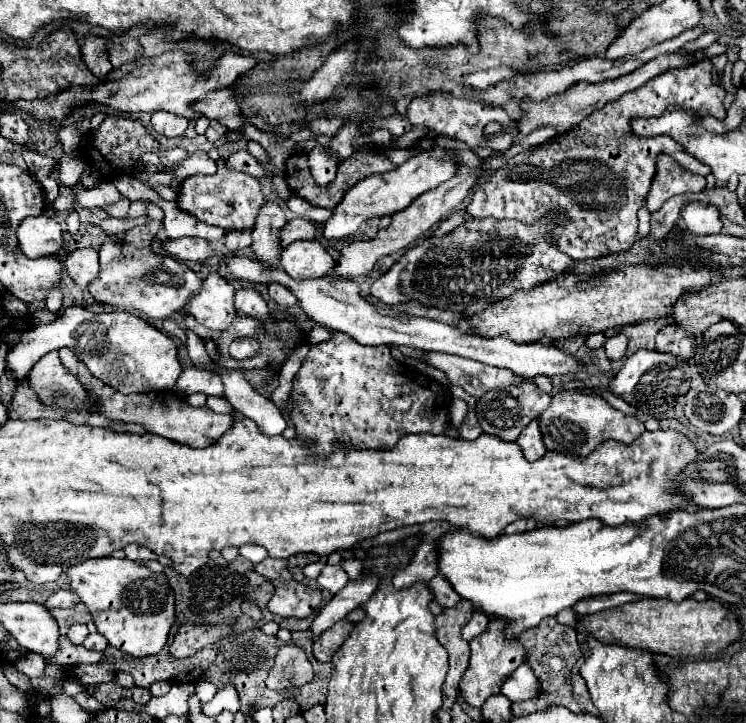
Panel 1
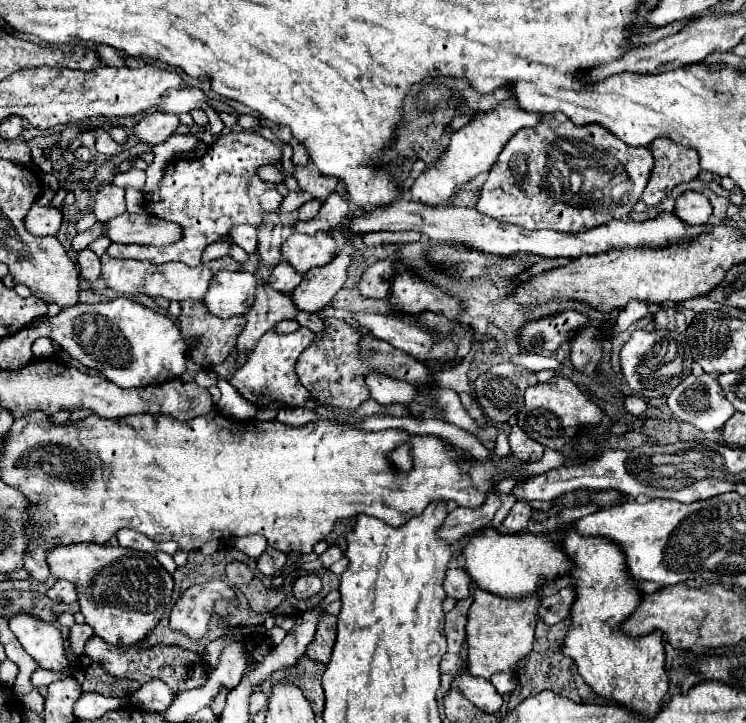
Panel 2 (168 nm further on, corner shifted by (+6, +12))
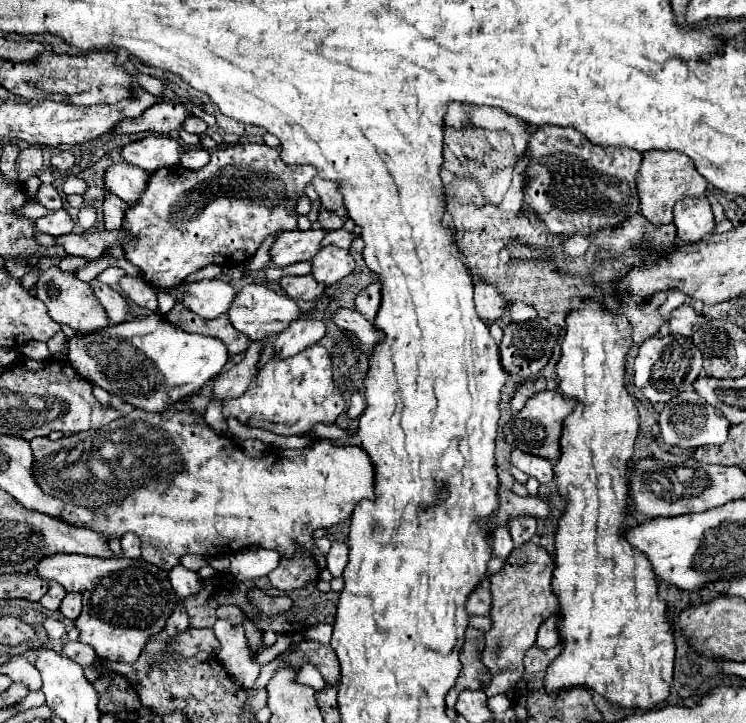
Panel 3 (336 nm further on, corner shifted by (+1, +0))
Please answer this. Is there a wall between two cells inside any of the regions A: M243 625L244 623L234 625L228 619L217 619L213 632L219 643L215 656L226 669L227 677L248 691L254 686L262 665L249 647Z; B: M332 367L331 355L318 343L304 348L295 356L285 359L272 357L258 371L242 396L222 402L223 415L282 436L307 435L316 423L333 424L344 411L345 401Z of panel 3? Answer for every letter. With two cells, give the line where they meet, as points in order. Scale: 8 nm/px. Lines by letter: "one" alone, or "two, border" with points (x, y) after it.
A: one
B: one

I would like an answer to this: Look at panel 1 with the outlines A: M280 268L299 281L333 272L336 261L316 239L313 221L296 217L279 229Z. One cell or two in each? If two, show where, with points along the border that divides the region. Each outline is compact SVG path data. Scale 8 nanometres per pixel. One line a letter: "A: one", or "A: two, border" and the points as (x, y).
A: two, border (315, 239), (292, 241), (282, 249)

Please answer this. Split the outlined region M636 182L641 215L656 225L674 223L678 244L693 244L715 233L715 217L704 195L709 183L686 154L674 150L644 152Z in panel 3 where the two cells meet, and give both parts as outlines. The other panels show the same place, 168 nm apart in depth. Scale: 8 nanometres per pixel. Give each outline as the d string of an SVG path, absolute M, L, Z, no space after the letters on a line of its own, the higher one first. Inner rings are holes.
M674 150L644 152L636 182L639 211L650 223L656 225L673 223L674 205L686 198L705 196L709 186L704 176L698 173L694 161L686 154Z
M705 196L678 201L673 208L673 223L678 244L693 244L715 233L716 222L710 202Z

